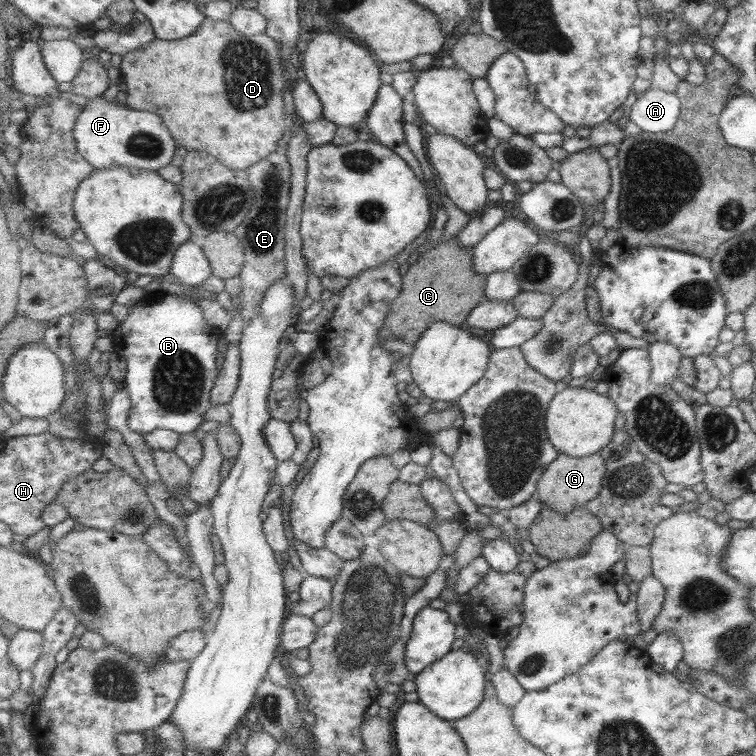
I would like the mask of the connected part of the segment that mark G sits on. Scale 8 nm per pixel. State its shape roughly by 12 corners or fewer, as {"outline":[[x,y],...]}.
{"outline":[[561,453],[536,497],[569,513],[599,496],[607,474],[601,453]]}

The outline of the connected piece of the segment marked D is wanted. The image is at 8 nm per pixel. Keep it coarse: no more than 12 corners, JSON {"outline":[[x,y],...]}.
{"outline":[[205,17],[120,64],[127,107],[233,170],[288,127],[281,43]]}

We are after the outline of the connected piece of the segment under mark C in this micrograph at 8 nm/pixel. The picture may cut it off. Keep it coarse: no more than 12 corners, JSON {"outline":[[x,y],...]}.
{"outline":[[457,236],[404,269],[386,321],[415,345],[437,321],[463,324],[488,276]]}

